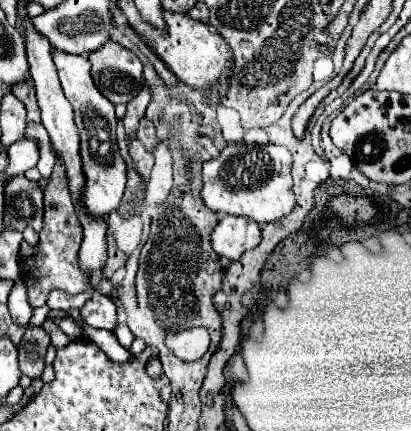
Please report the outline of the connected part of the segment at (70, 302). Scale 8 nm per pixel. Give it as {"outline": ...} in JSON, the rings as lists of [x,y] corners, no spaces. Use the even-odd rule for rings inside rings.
{"outline":[[[52,291],[48,295],[46,305],[50,309],[80,309],[86,303],[88,295],[80,293],[80,295],[64,295],[62,291]]]}

